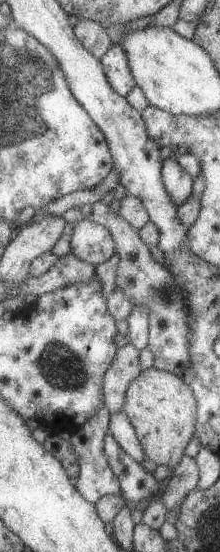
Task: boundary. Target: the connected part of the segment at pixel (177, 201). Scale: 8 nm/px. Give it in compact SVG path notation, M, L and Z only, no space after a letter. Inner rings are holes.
M173 157L165 158L162 161L160 174L171 201L176 206L181 205L192 193L191 177L177 164Z

